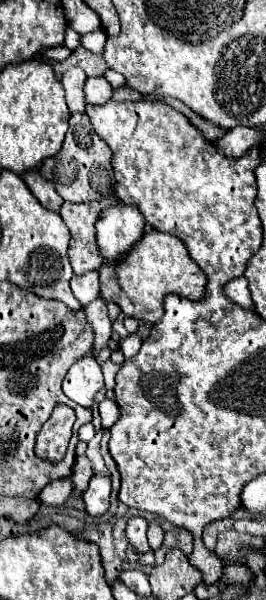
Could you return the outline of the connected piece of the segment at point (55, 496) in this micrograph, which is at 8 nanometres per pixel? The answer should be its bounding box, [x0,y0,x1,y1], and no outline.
[38,478,72,506]

